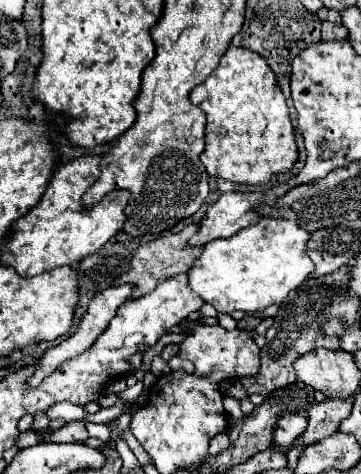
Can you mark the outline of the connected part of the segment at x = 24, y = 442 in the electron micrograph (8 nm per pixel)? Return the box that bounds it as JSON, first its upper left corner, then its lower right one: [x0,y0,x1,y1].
[17,430,47,448]

